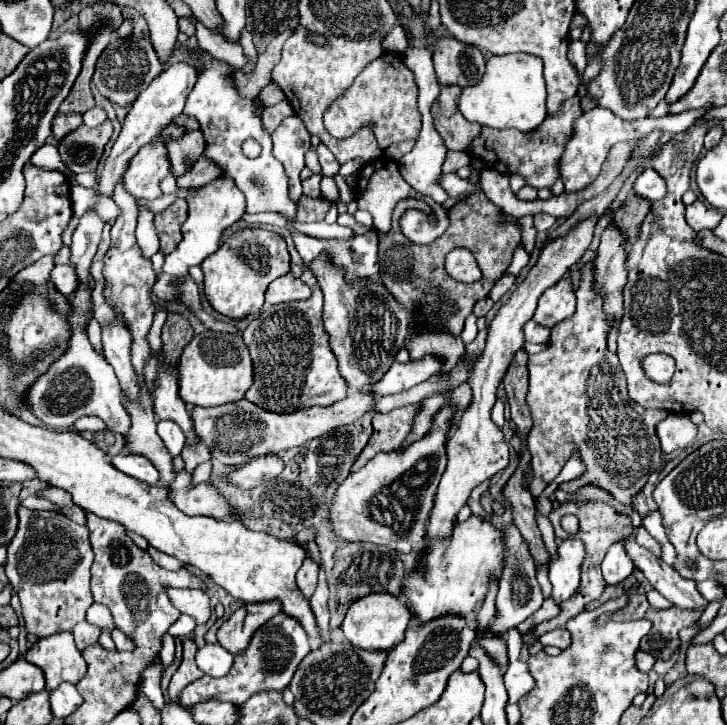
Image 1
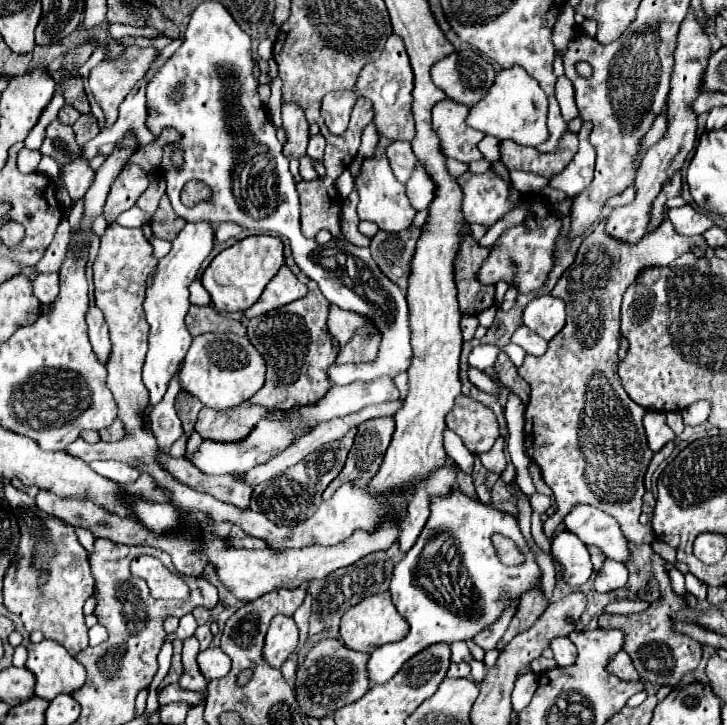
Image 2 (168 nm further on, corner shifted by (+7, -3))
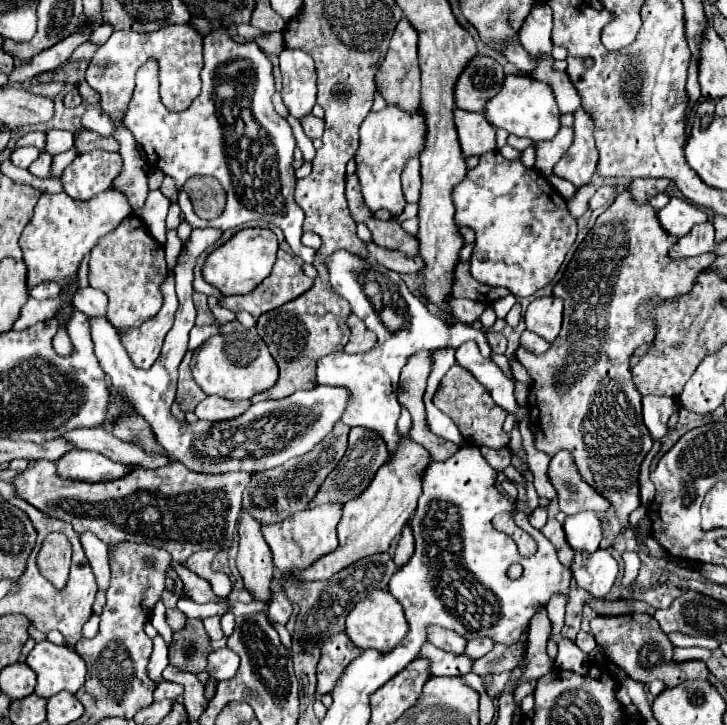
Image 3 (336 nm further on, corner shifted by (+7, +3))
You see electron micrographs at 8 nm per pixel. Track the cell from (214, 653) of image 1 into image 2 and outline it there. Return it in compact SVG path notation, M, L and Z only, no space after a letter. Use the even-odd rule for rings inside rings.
M207 648L203 652L199 652L197 656L201 674L207 680L215 680L215 678L223 678L229 674L231 670L231 658L221 650L221 648Z

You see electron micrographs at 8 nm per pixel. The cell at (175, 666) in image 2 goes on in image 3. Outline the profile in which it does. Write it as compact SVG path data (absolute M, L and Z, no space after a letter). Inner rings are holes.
M187 620L185 630L173 634L173 644L169 648L169 664L179 670L199 674L207 666L209 652L209 636L203 630L201 620Z

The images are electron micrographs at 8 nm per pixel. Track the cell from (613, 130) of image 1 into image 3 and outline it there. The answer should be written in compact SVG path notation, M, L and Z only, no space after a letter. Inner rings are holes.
M579 108L575 114L575 140L569 148L569 152L565 152L565 156L555 164L553 174L557 174L559 178L569 180L571 184L575 184L577 188L581 188L583 184L589 184L595 166L597 166L597 148L595 148L595 140L593 140L593 120L589 120L589 116L585 116L583 108Z

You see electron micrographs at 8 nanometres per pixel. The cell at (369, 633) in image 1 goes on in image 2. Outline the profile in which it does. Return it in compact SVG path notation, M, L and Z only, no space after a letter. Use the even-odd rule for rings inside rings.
M389 592L375 594L375 596L361 600L357 606L353 606L349 612L345 612L345 616L341 618L341 638L343 638L345 646L349 646L357 652L371 654L373 650L377 650L383 644L399 642L401 638L405 638L407 632L409 632L409 624L401 618L401 614L397 614L397 610L389 598Z

